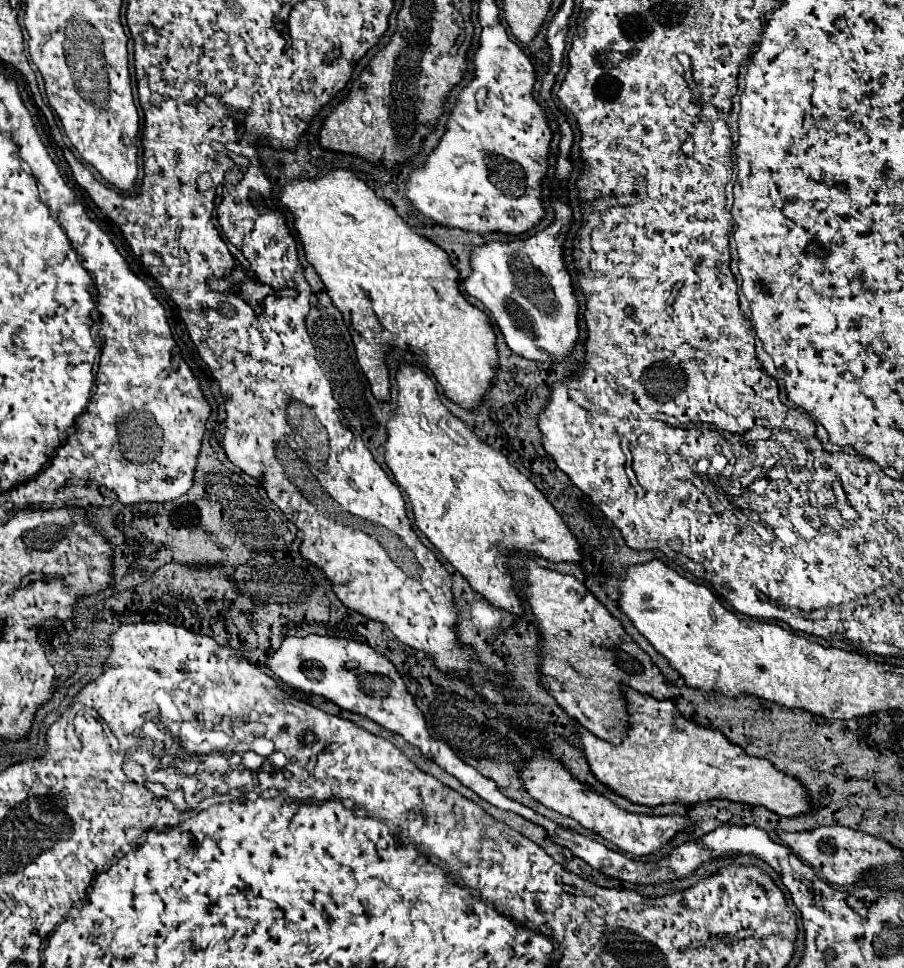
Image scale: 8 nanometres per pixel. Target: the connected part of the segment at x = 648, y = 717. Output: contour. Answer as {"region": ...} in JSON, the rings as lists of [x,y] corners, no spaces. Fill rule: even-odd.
{"region":[[[632,688],[624,690],[624,696],[628,700],[628,706],[638,706],[638,710],[630,708],[630,728],[626,734],[626,740],[622,746],[612,746],[594,734],[586,732],[576,720],[572,724],[580,730],[584,752],[590,764],[592,774],[606,784],[616,794],[628,798],[632,804],[644,804],[644,806],[660,806],[660,804],[672,804],[672,802],[684,802],[684,804],[696,804],[706,800],[734,800],[744,802],[752,806],[764,806],[778,816],[800,816],[810,812],[810,796],[804,784],[798,778],[786,776],[784,772],[776,770],[770,760],[764,758],[752,758],[748,756],[740,746],[732,744],[722,732],[710,730],[704,726],[698,726],[692,720],[686,720],[676,706],[670,700],[656,700],[652,696],[640,694]]]}

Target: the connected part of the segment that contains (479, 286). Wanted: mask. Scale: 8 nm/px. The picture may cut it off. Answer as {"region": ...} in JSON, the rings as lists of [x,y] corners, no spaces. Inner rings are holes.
{"region":[[[552,198],[556,222],[526,240],[490,242],[474,248],[472,274],[464,280],[470,296],[478,298],[494,316],[508,348],[534,362],[560,362],[572,356],[578,342],[578,296],[564,264],[564,240],[572,226],[572,212],[561,200]]]}

